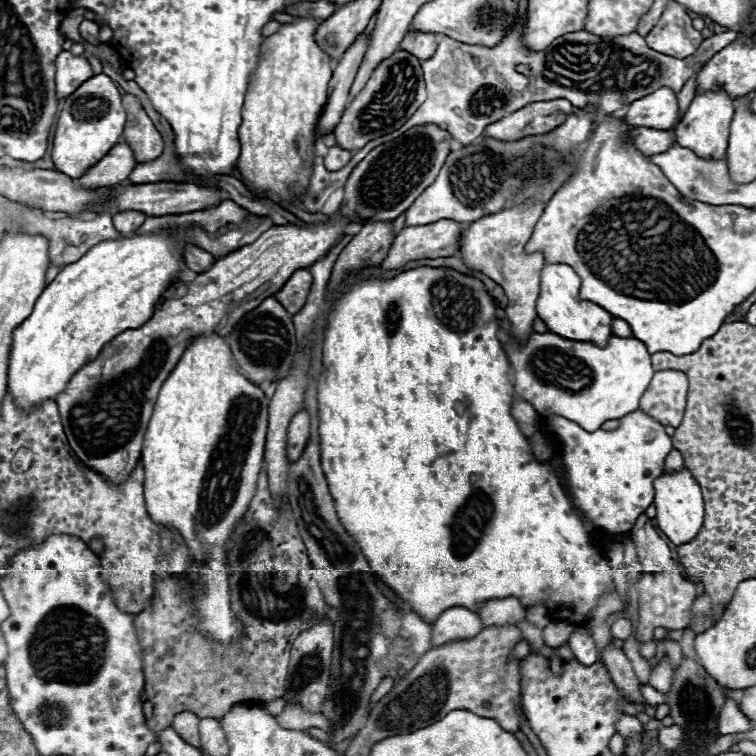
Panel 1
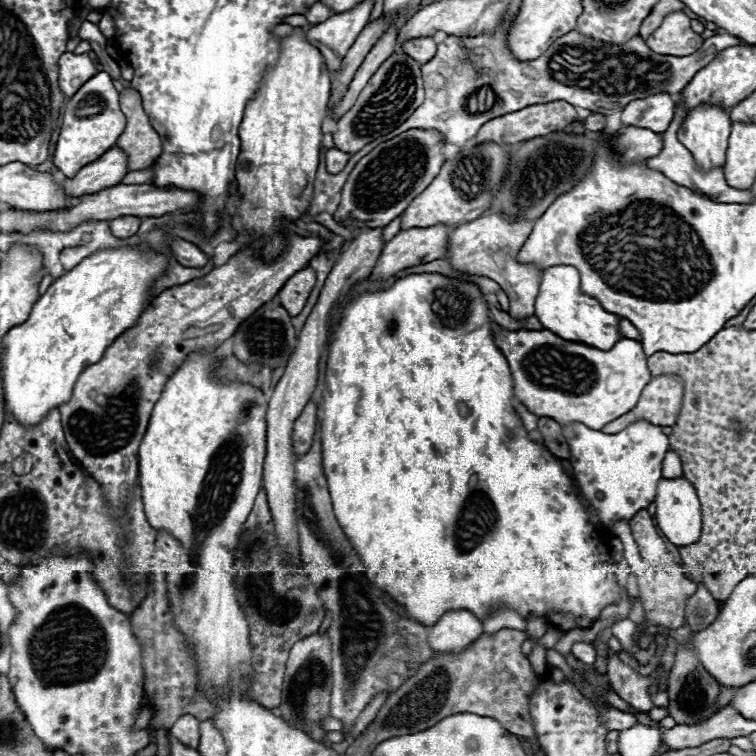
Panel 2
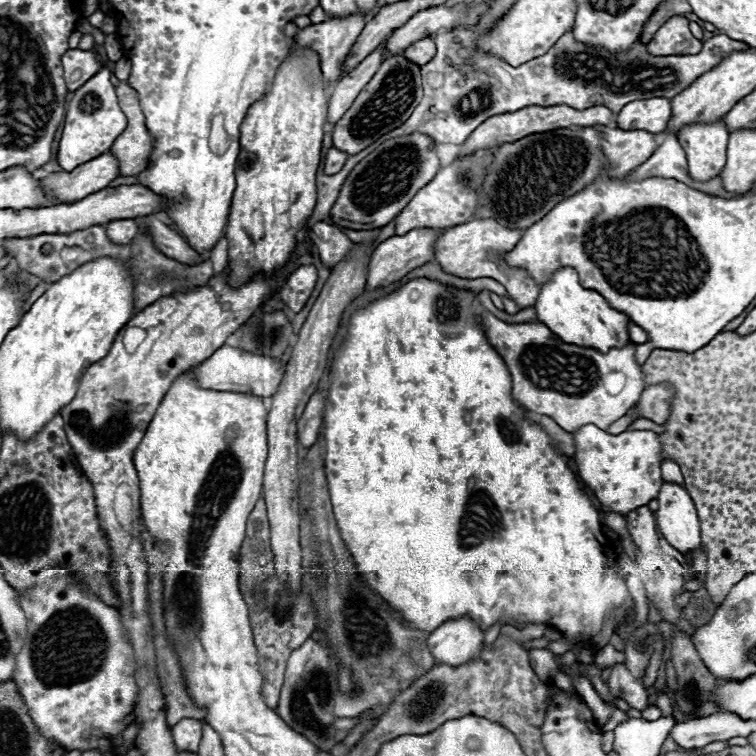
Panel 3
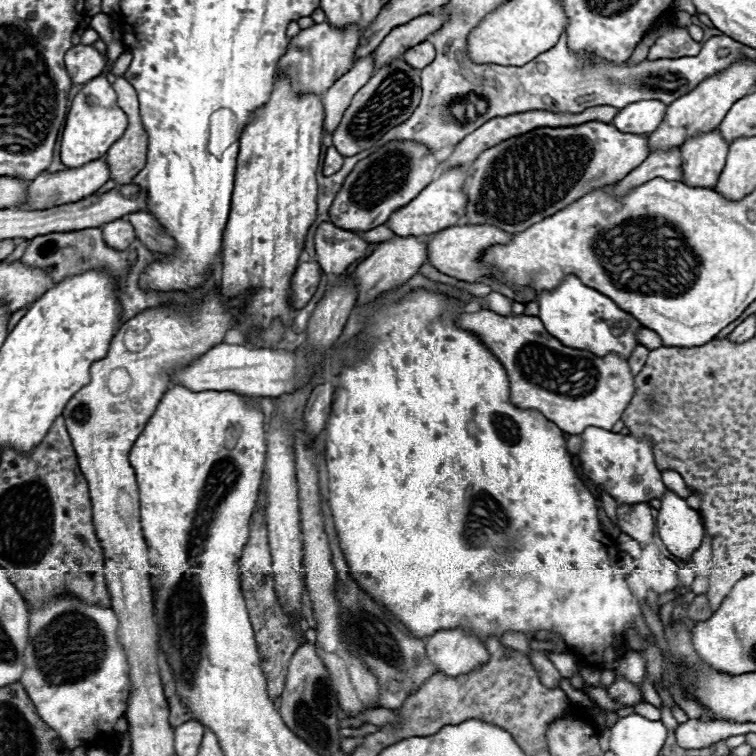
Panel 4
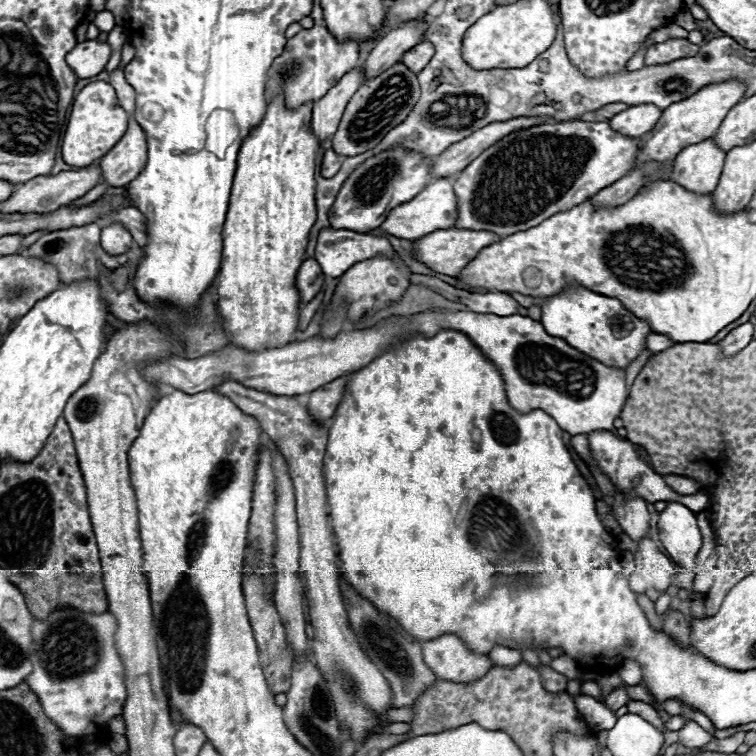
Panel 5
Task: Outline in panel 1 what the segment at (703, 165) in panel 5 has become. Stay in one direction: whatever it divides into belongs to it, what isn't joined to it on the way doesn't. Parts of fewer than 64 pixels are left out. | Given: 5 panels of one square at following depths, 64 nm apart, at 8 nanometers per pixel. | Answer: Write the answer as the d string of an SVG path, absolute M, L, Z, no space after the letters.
M704 92L698 94L688 112L684 114L682 122L676 128L676 142L680 146L688 146L696 156L700 158L712 158L712 160L722 160L726 156L728 148L728 134L730 134L730 122L734 116L734 102L728 98L724 92Z

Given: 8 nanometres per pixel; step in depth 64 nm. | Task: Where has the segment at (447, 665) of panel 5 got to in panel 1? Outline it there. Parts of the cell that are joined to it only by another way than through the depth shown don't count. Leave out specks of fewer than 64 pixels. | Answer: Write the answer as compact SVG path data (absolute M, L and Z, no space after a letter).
M448 608L432 624L432 646L460 642L478 636L484 630L482 620L468 608Z

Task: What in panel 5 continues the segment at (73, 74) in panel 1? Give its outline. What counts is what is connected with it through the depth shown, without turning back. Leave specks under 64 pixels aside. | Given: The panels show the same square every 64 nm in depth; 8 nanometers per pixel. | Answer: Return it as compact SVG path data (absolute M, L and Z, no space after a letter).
M86 40L76 44L76 48L68 54L66 62L72 66L78 78L90 78L104 70L110 58L110 44L100 40Z

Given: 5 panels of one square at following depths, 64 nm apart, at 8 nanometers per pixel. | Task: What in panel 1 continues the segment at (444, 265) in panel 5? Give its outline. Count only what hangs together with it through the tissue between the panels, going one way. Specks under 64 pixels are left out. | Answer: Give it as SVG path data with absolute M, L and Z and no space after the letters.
M528 202L528 206L516 206L516 210L502 210L498 214L488 214L472 222L460 234L460 258L462 262L478 272L490 276L500 284L510 300L506 316L512 322L510 336L524 342L532 334L532 322L536 318L536 298L540 292L540 270L544 266L542 254L524 254L524 246L532 236L532 230L542 214L542 206Z

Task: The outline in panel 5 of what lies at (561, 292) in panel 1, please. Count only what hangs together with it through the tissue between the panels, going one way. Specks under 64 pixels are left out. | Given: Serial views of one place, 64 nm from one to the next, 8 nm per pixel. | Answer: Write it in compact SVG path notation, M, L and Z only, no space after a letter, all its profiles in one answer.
M576 284L568 286L564 294L546 298L542 308L542 326L548 334L564 338L576 350L588 354L590 358L600 360L606 366L626 370L648 346L646 338L652 328L646 320L636 318L628 308L624 308L616 298L608 298L590 290L584 290Z

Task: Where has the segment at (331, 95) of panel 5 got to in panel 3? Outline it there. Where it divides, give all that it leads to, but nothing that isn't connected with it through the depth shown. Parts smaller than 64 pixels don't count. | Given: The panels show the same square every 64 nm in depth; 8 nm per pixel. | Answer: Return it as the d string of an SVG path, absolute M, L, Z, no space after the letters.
M380 44L354 70L350 70L338 80L328 100L328 122L330 124L336 124L344 116L348 106L352 106L352 102L356 100L356 94L360 94L360 90L370 82L372 74L376 74L382 60L384 60L384 44Z

